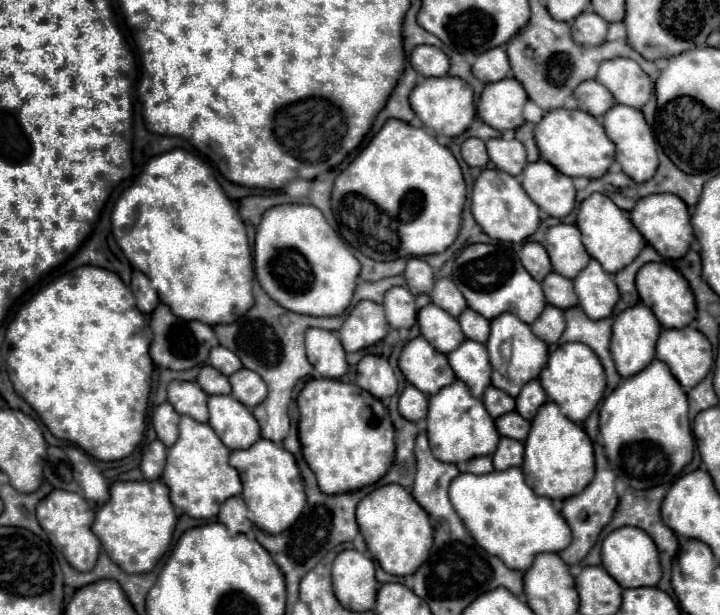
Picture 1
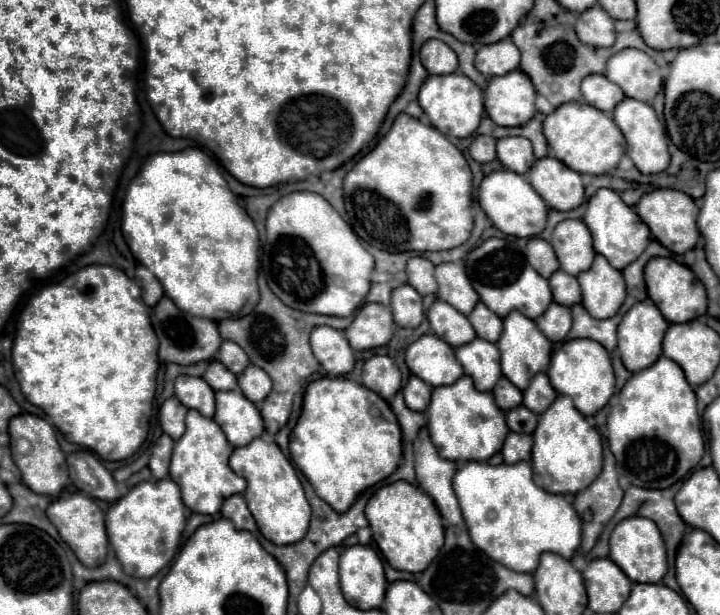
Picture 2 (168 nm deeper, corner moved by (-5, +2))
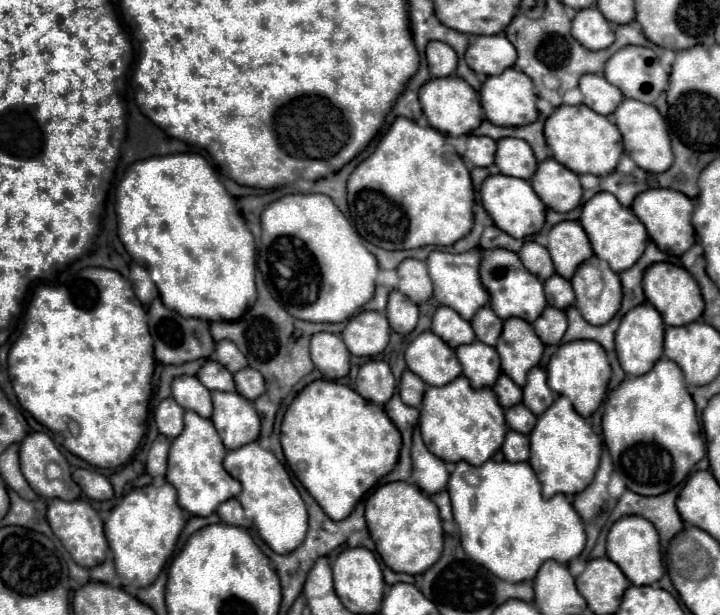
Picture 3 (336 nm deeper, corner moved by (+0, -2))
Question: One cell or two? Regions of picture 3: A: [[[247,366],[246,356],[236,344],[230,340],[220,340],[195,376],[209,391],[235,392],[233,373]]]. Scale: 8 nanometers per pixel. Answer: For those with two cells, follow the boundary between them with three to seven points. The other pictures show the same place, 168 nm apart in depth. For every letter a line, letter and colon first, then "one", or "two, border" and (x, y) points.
A: two, border (210, 358), (219, 361), (232, 373)

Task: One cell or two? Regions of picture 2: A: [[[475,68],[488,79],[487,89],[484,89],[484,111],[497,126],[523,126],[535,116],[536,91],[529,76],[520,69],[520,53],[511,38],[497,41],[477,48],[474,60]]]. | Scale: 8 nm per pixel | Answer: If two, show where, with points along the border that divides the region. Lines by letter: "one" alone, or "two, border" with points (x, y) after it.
A: two, border (519, 69), (513, 69), (502, 75), (494, 75), (488, 79)

